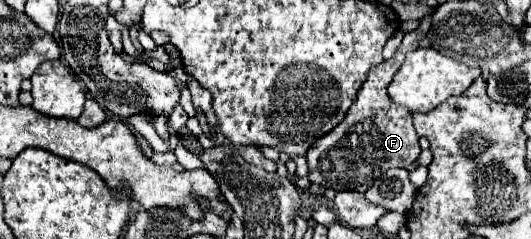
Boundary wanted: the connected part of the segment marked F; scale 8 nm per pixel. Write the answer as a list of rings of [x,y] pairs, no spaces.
[[[431,16],[423,18],[415,32],[405,34],[395,56],[391,60],[385,60],[383,64],[375,66],[369,72],[367,84],[361,86],[363,90],[359,92],[355,104],[349,108],[347,118],[337,128],[333,128],[327,136],[323,136],[323,138],[315,140],[315,144],[311,144],[305,158],[309,164],[309,180],[313,184],[321,184],[321,186],[327,186],[333,190],[365,192],[375,182],[375,178],[379,178],[387,168],[393,168],[393,166],[405,168],[419,158],[419,154],[421,154],[419,136],[413,128],[411,112],[407,112],[407,108],[395,104],[387,96],[387,84],[393,80],[395,72],[401,68],[405,54],[419,46],[419,42],[427,34],[429,26],[431,26]]]

